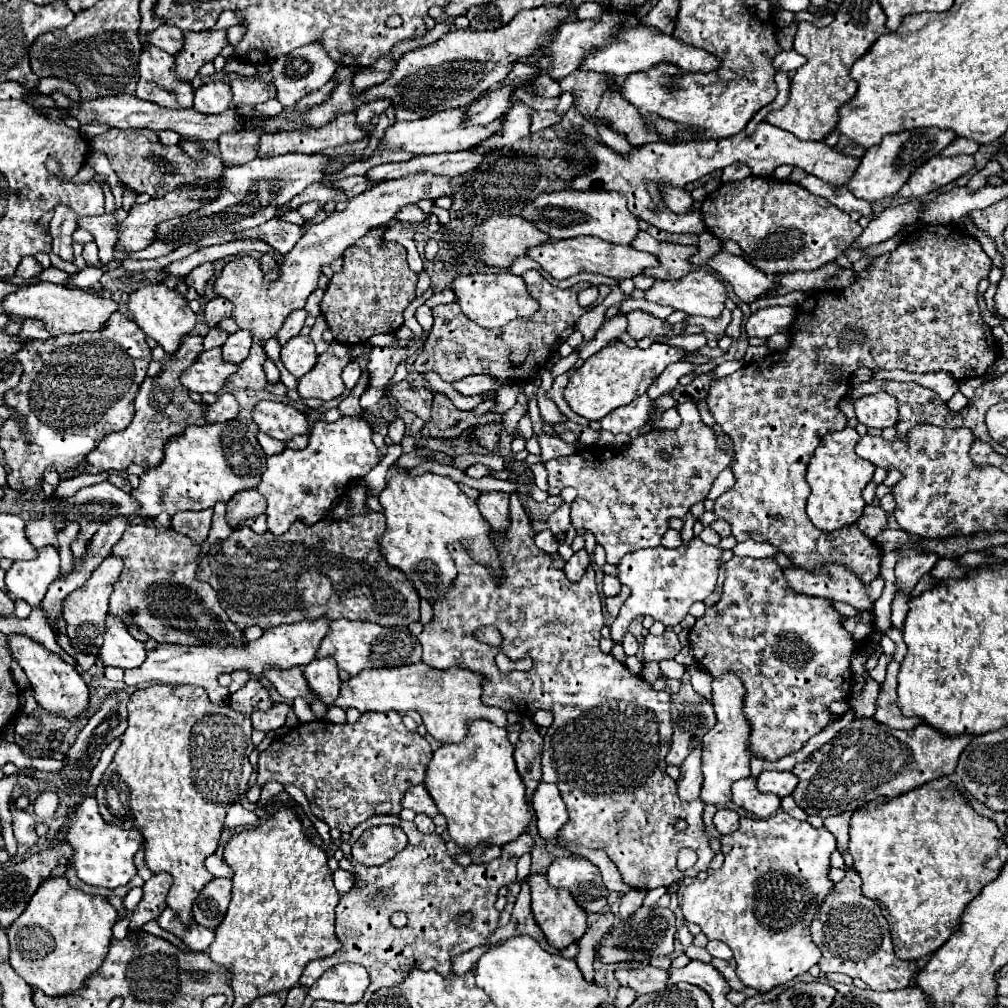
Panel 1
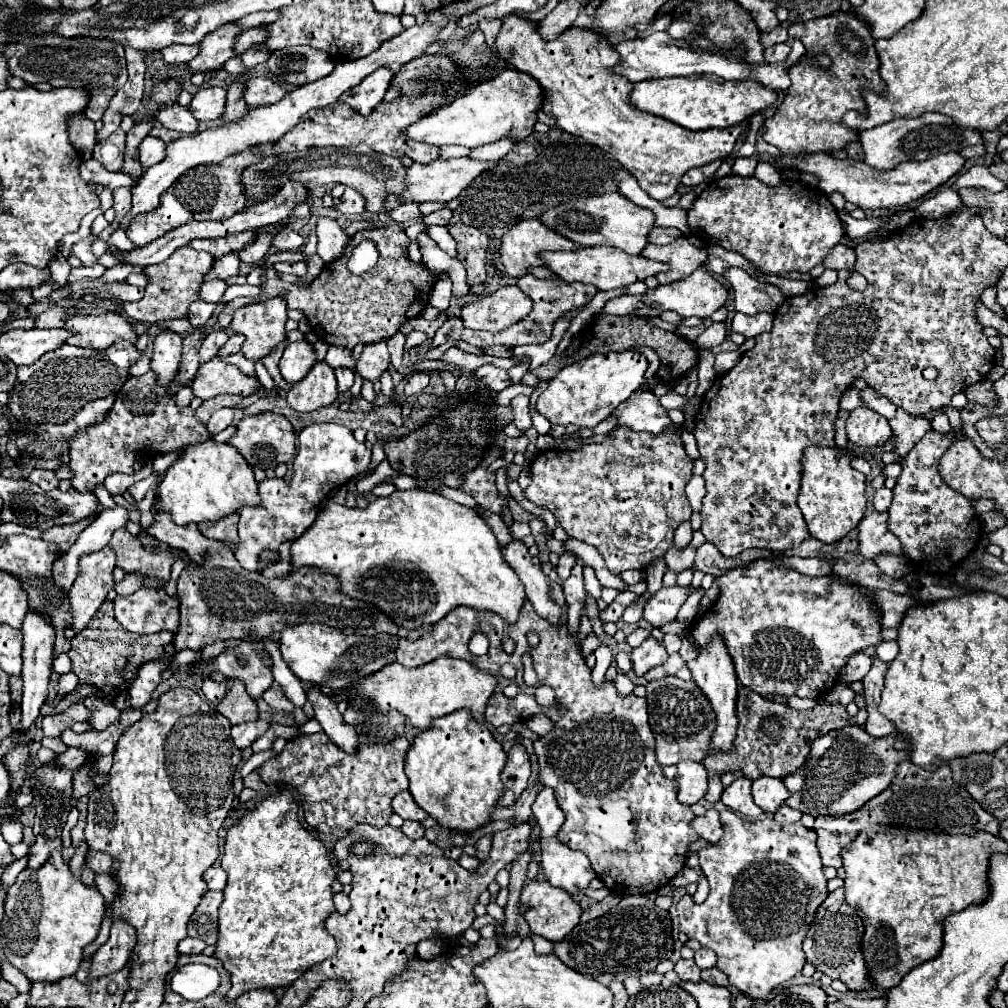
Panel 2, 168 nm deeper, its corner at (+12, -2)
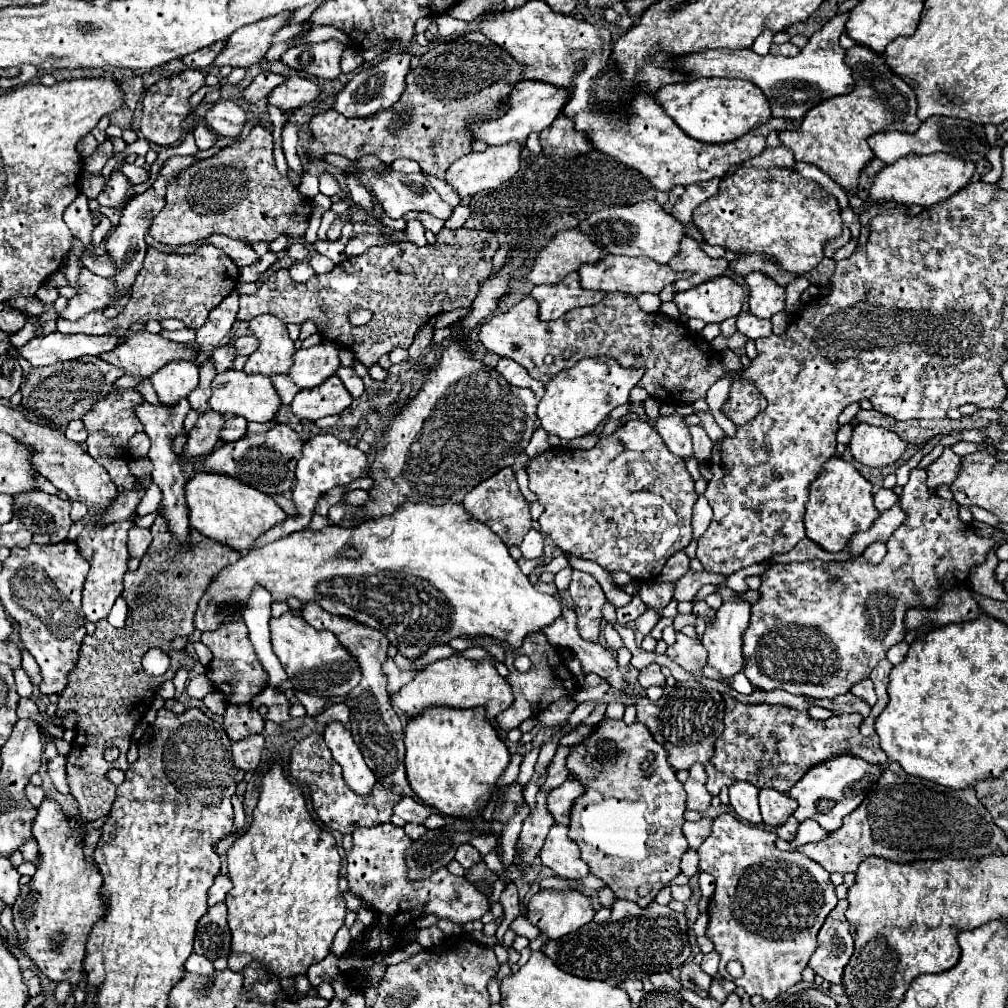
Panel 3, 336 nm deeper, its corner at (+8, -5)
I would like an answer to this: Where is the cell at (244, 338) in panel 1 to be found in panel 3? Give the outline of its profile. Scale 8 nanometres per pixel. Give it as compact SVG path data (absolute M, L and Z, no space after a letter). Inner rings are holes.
M245 335L245 337L237 337L235 341L235 355L251 355L257 349L257 339L253 335Z

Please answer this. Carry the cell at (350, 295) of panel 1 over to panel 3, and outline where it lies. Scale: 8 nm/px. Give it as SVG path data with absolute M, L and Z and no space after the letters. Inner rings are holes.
M445 227L437 233L435 245L417 247L415 243L403 241L371 247L367 253L349 257L335 265L333 271L315 275L305 283L293 281L287 269L277 269L259 285L255 295L239 297L237 319L251 321L263 313L297 325L311 319L321 335L349 349L357 361L371 367L395 347L409 349L415 331L435 315L457 307L471 307L481 283L491 275L491 259L497 249L499 243L489 231L465 227L453 231ZM353 309L373 311L371 321L361 327L351 325L349 313Z

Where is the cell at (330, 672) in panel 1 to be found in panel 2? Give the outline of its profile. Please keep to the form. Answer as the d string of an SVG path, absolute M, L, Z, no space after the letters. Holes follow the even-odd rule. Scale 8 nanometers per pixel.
M311 686L307 692L307 700L313 704L315 710L315 720L321 724L323 732L329 736L329 740L341 748L347 754L355 754L357 752L357 732L351 724L343 722L343 716L337 710L337 704L325 696L323 692L319 692L317 686Z

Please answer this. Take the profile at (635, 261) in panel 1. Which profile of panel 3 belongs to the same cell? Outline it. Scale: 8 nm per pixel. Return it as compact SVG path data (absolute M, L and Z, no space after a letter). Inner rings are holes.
M605 255L595 265L581 265L579 267L581 287L587 291L621 291L627 295L637 293L659 293L665 285L679 279L679 273L675 273L669 265L659 265L653 259L647 257L623 257L623 255Z

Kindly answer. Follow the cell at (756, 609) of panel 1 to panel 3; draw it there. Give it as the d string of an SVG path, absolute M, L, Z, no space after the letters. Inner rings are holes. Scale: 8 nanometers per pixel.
M913 469L903 487L899 505L907 519L889 539L889 553L879 565L865 563L857 557L849 563L805 561L791 565L771 565L761 575L759 601L751 605L751 621L743 633L743 673L753 687L763 691L785 689L793 695L811 695L817 699L833 699L847 693L857 681L869 677L873 667L885 657L887 649L903 641L903 615L909 607L935 605L939 595L961 581L973 565L983 563L991 549L991 539L981 539L967 523L959 519L959 503L941 499L927 487L927 471Z

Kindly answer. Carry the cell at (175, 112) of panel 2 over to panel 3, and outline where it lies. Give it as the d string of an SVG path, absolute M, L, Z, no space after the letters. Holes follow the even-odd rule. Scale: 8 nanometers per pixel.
M197 125L195 127L195 143L199 149L209 149L215 145L215 139L211 139L211 133L207 131L207 127Z

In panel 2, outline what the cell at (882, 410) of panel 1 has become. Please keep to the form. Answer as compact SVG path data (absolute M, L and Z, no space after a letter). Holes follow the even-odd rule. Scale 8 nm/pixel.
M861 406L851 410L847 420L847 434L849 442L855 446L875 448L891 440L891 426L875 410Z

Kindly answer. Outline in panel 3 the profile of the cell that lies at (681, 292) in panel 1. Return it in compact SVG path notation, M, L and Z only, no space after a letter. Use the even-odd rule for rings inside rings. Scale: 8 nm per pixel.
M729 277L709 279L689 291L675 293L673 303L679 307L681 315L697 317L703 321L723 321L727 317L737 317L743 305L743 289Z

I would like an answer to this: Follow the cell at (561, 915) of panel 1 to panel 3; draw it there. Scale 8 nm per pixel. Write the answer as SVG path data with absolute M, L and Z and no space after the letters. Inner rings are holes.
M541 889L527 903L527 919L549 939L559 939L587 925L595 911L591 899L579 891Z

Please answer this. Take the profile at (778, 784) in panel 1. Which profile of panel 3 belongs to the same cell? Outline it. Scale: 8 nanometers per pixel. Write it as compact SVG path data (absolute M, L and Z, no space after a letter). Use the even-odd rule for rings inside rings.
M761 789L759 791L759 807L763 821L769 825L783 825L789 815L797 809L795 799L791 799L785 793L779 793L777 789Z

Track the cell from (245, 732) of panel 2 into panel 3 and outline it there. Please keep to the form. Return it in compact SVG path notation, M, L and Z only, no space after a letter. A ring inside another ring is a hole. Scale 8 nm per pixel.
M249 735L245 739L239 739L233 743L233 759L235 765L243 771L255 769L261 761L261 751L263 751L263 735Z

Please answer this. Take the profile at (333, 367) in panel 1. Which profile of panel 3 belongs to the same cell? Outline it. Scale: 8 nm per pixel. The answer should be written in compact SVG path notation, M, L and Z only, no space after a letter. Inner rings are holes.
M331 375L319 387L301 389L291 403L291 409L299 419L317 421L325 415L337 415L345 411L351 401L353 397L349 395L341 379L337 375Z

